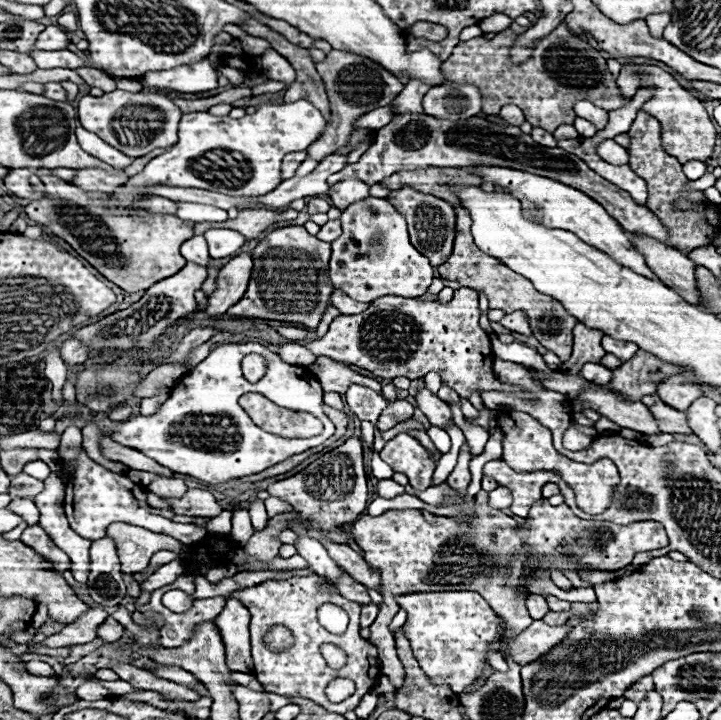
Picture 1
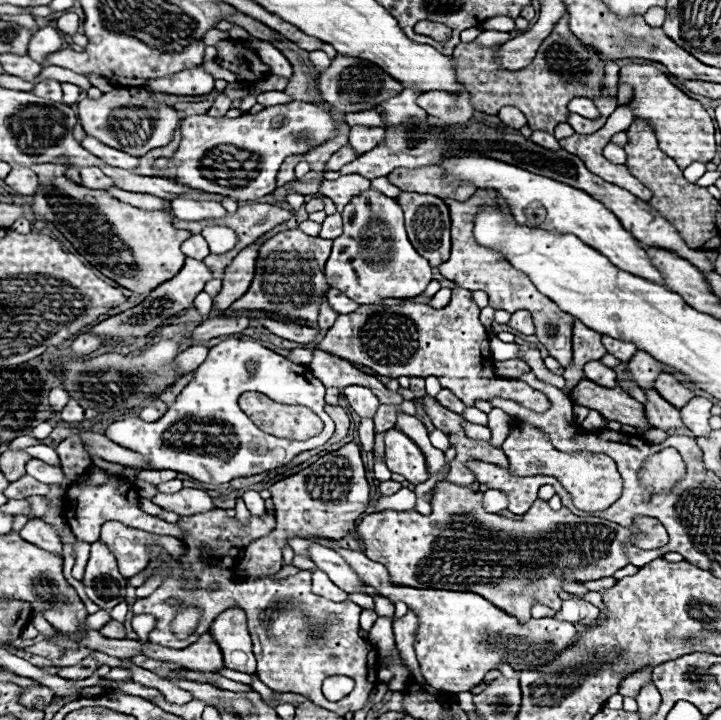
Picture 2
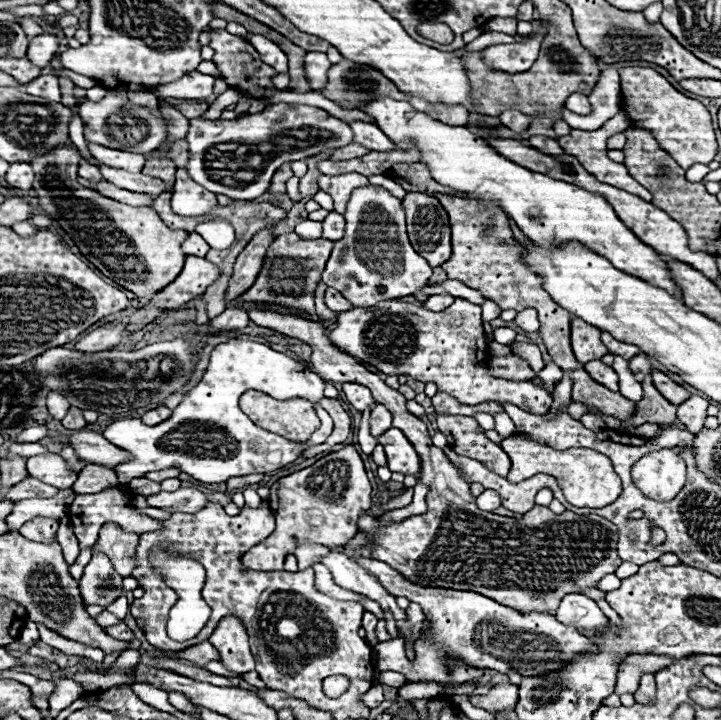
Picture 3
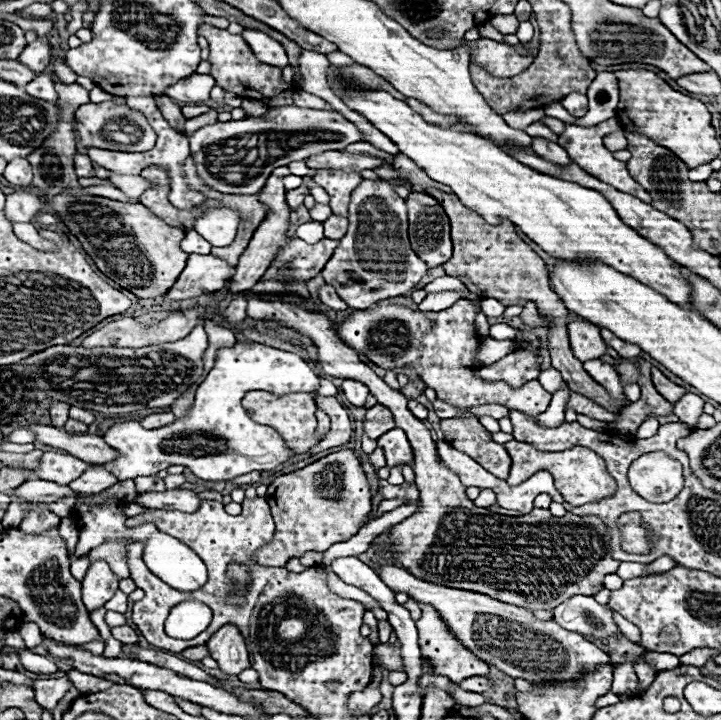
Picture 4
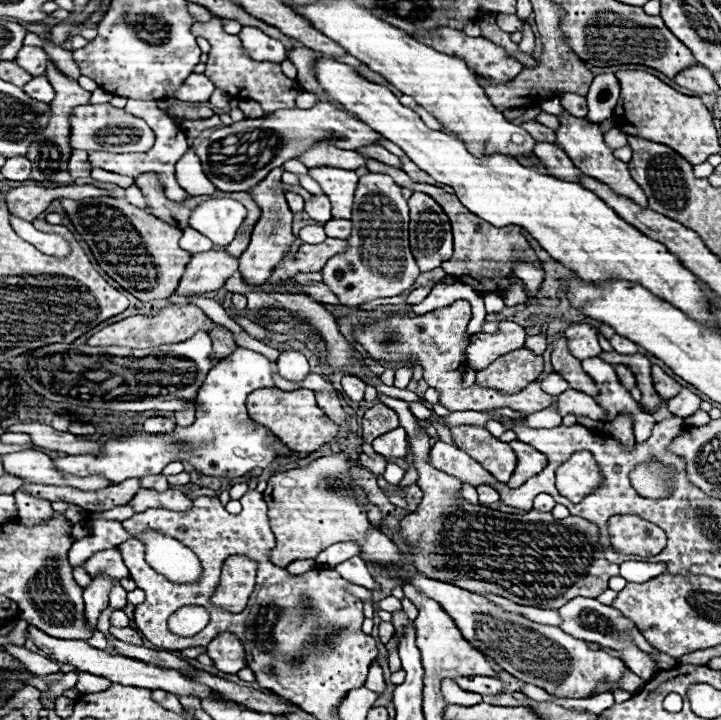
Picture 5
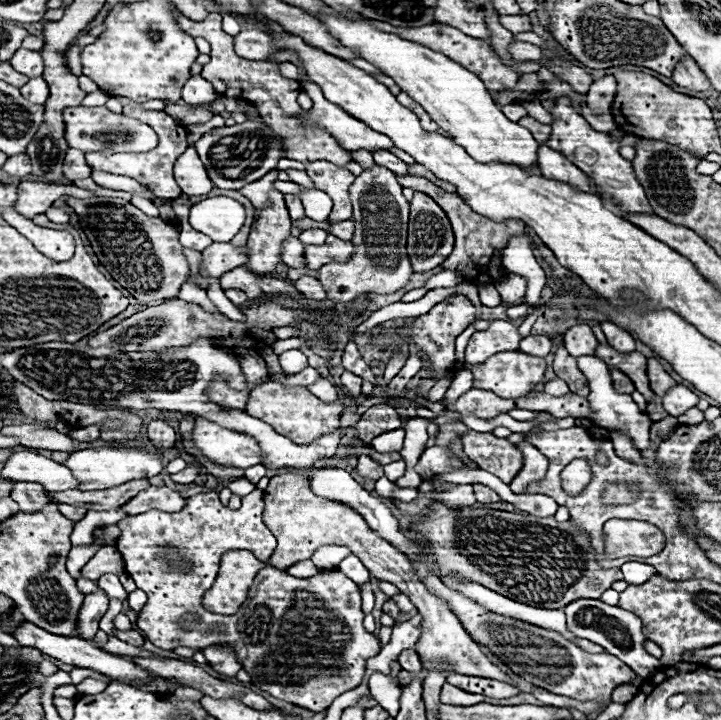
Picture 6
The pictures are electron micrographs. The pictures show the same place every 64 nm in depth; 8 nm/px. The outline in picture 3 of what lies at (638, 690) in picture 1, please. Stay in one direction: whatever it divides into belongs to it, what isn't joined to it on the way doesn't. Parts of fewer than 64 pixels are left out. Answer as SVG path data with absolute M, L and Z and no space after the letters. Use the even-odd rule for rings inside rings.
M632 654L628 656L620 668L616 678L616 694L634 694L640 682L640 676L644 672L656 672L658 668L666 668L668 662L676 662L676 658L670 656L658 656L658 654Z

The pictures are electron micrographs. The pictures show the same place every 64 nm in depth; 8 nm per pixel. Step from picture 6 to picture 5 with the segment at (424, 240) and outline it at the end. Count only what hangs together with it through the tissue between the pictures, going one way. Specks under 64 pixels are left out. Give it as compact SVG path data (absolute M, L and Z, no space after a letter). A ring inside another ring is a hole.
M414 192L408 200L410 206L410 250L416 258L416 264L420 272L428 272L438 268L444 260L450 260L452 256L452 232L450 232L450 220L442 212L442 208L426 194Z

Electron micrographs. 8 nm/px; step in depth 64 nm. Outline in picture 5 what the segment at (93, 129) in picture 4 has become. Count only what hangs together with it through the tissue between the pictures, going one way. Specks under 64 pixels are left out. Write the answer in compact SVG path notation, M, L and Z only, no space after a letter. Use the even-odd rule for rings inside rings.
M84 104L76 106L70 114L70 146L86 152L94 148L106 148L108 152L148 152L154 146L154 132L144 120L110 104Z

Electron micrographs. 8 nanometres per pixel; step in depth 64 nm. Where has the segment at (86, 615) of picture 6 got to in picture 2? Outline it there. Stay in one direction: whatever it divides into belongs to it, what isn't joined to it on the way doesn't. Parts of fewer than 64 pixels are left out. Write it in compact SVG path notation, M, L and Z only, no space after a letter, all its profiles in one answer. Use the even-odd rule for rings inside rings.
M102 542L92 544L90 562L86 566L82 584L88 598L102 610L114 608L126 594L126 578L122 578L116 566L116 558Z

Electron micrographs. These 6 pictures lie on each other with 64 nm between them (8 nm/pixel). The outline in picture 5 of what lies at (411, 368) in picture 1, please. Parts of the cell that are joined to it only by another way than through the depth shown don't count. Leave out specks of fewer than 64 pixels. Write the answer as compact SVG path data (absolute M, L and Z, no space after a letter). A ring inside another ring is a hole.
M456 300L444 308L432 310L422 316L410 316L410 314L388 314L376 320L374 324L360 324L354 328L356 342L366 348L376 360L388 360L388 362L416 362L424 368L424 380L440 390L440 404L446 406L450 412L456 410L496 410L496 408L512 408L526 414L540 412L544 408L550 408L554 404L554 398L550 394L542 392L538 382L530 382L520 394L500 394L494 388L482 388L482 386L460 386L464 368L466 368L466 356L464 350L470 342L470 338L464 338L466 326L472 318L470 304L466 300Z

